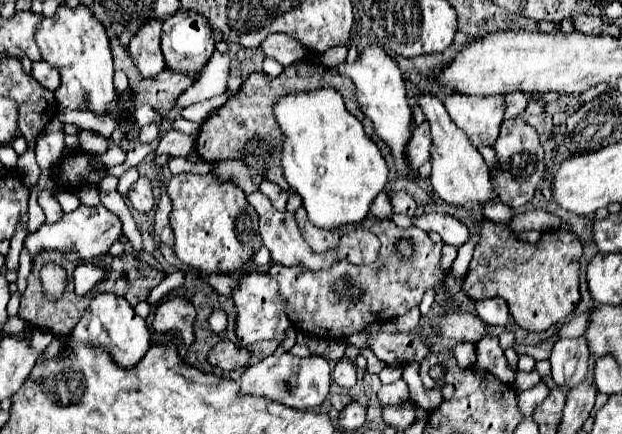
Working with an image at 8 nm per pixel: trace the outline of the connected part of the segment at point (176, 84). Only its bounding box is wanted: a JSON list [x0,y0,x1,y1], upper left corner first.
[111,40,193,118]

